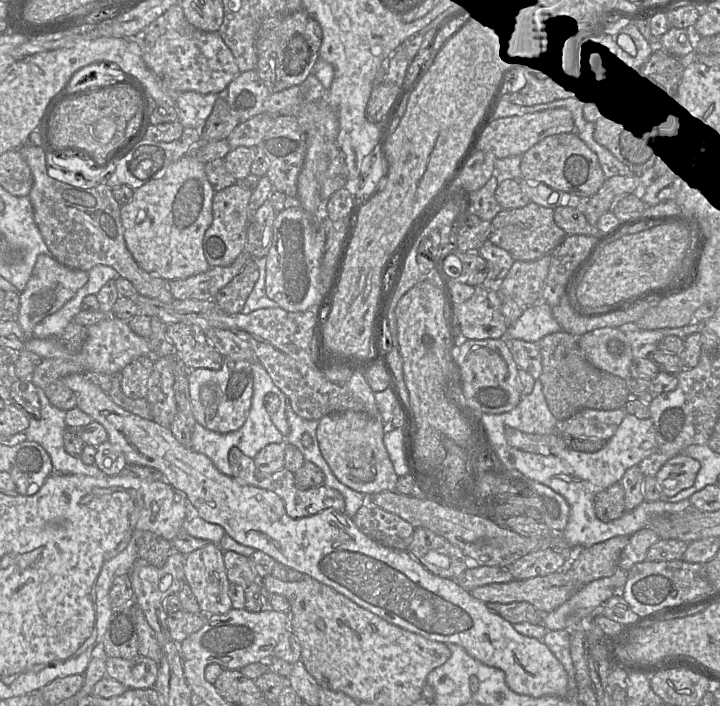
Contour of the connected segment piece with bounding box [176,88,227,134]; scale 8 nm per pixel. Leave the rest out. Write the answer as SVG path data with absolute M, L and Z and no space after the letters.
M227 88L219 93L201 94L195 91L181 92L176 96L178 121L184 128L201 131L218 98L227 100Z

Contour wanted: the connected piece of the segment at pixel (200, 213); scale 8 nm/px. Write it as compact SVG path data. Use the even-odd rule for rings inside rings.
M187 154L170 164L163 174L134 189L132 199L121 206L127 248L146 272L167 281L203 273L210 266L203 250L203 237L213 219L213 190L205 165Z

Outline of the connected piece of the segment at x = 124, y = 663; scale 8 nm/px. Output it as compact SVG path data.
M140 654L131 660L114 657L108 657L106 660L106 677L122 683L129 689L154 687L158 671L158 663Z

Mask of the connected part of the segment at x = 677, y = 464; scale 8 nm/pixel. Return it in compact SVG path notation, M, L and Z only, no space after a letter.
M684 454L669 459L655 476L661 496L674 496L693 486L699 470L699 461Z

